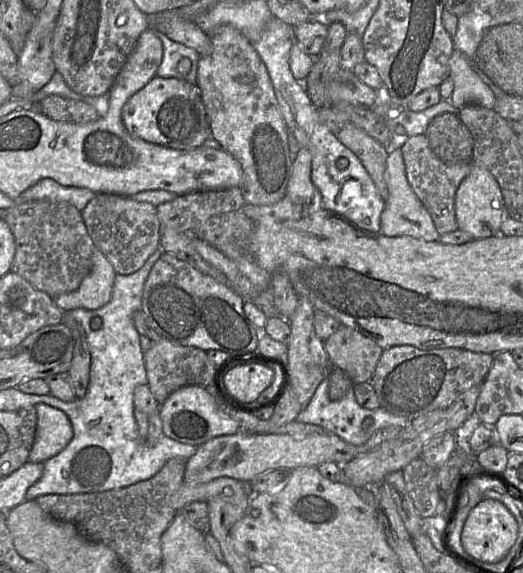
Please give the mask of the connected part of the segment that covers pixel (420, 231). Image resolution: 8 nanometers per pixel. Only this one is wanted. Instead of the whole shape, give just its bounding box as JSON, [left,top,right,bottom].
[379,148,440,241]

